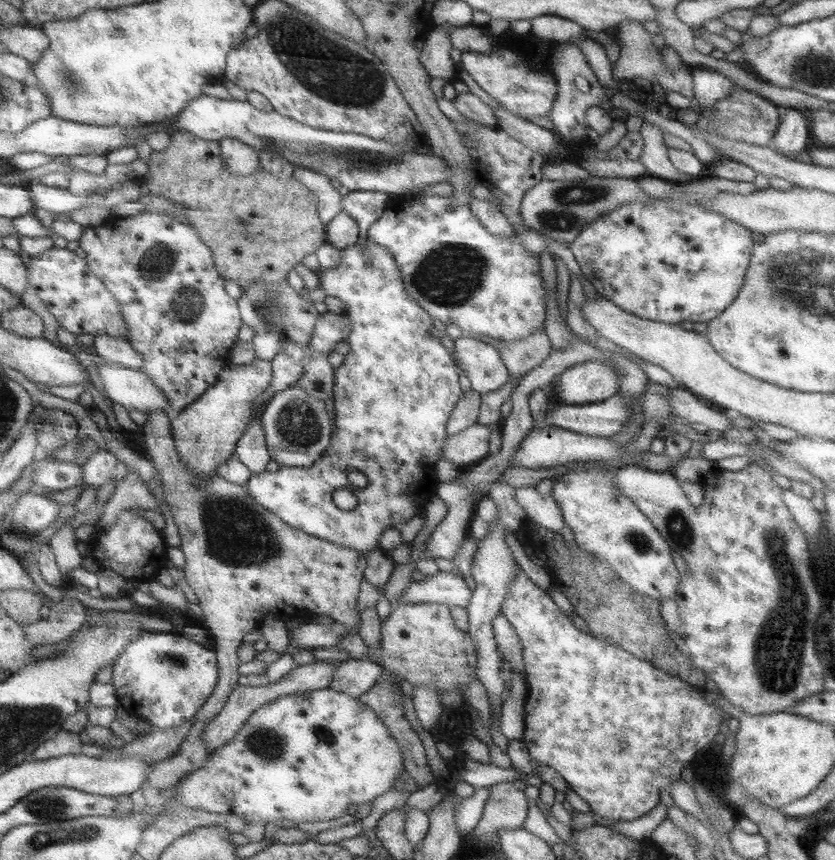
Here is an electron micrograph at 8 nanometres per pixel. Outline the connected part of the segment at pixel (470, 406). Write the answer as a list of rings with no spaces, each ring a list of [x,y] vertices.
[[[470,389],[470,394],[460,398],[446,424],[448,436],[456,435],[476,424],[480,415],[480,405],[482,396],[474,392],[474,389]]]

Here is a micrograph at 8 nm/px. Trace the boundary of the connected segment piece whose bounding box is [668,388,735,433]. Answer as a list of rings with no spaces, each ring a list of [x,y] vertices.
[[[678,388],[670,390],[670,412],[688,421],[688,423],[704,424],[709,430],[724,433],[732,429],[735,414],[720,410],[689,392],[688,389]]]

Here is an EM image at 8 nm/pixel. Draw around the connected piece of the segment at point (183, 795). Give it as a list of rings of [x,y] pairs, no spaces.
[[[326,687],[322,690],[281,696],[276,700],[259,706],[244,721],[244,724],[241,724],[237,733],[226,744],[208,753],[205,763],[200,768],[187,772],[176,783],[173,794],[175,794],[177,802],[186,808],[197,808],[198,810],[205,810],[206,812],[214,812],[216,814],[235,814],[245,820],[263,820],[264,822],[290,820],[296,823],[320,822],[321,820],[340,818],[340,816],[346,813],[348,806],[366,804],[366,802],[372,803],[375,798],[378,798],[381,794],[386,794],[388,790],[393,788],[395,781],[401,779],[404,768],[404,757],[398,741],[391,735],[390,730],[380,720],[380,717],[377,717],[374,710],[361,703],[360,699],[354,698],[345,692]]]

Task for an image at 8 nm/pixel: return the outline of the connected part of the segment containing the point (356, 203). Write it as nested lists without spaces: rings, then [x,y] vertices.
[[[355,191],[343,198],[342,208],[359,224],[360,238],[356,244],[362,251],[366,249],[367,232],[370,225],[386,210],[386,202],[392,196],[384,192]]]

